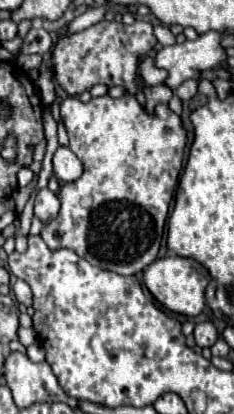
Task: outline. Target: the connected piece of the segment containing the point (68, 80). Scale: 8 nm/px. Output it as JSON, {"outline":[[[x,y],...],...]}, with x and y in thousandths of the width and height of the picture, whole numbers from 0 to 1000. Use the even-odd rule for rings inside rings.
{"outline":[[[427,51],[342,80],[265,80],[222,123],[222,162],[239,181],[239,200],[299,229],[325,234],[350,220],[436,200],[436,205],[504,205],[538,225],[581,229],[607,220],[590,205],[590,143],[658,118],[667,89],[650,80],[650,60],[624,51],[573,51],[564,60],[496,56],[496,51]]]}

